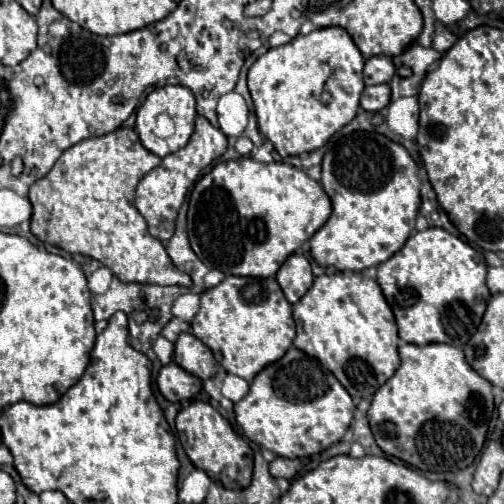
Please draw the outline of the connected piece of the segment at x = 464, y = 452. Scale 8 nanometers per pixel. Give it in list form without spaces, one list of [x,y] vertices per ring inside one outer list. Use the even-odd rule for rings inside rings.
[[[399,342],[399,356],[401,366],[389,378],[373,396],[371,408],[369,408],[369,424],[375,436],[377,446],[387,456],[397,456],[403,462],[423,470],[423,472],[453,472],[463,470],[475,462],[479,456],[485,436],[487,436],[487,424],[493,416],[493,394],[491,384],[481,378],[465,360],[465,354],[461,348],[451,344],[409,344]]]

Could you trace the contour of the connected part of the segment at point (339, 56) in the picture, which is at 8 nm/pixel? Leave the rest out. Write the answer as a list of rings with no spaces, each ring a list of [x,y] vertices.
[[[319,28],[307,36],[295,36],[289,44],[271,48],[263,56],[255,60],[249,68],[249,92],[253,96],[255,114],[259,122],[261,134],[275,146],[275,150],[283,156],[299,156],[303,152],[313,152],[327,144],[327,140],[339,132],[345,124],[349,124],[359,108],[359,96],[365,88],[363,84],[363,64],[359,48],[353,44],[351,36],[345,28]]]

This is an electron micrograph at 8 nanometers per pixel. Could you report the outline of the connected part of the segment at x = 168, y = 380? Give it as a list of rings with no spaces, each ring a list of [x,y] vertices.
[[[175,362],[167,364],[161,368],[159,376],[157,376],[157,384],[159,384],[159,390],[161,394],[169,400],[169,402],[183,402],[183,400],[191,400],[195,398],[201,388],[203,388],[203,382],[185,372],[181,366],[177,366]]]

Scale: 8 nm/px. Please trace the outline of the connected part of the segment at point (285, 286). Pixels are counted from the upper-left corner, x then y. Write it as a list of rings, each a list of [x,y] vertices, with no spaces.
[[[301,252],[291,254],[285,260],[285,264],[279,268],[277,282],[279,282],[285,298],[291,304],[295,304],[313,284],[313,272],[311,272],[309,260]]]

